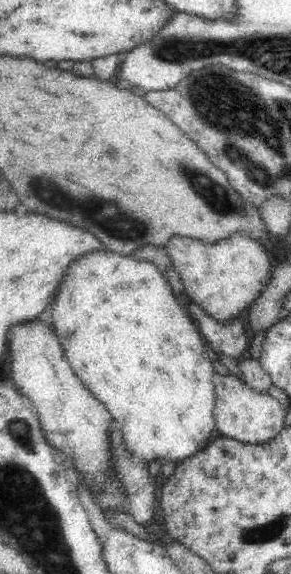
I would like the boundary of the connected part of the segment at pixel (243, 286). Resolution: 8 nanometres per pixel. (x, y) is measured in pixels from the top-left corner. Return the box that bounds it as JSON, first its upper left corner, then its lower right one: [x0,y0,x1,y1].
[166,232,272,321]

